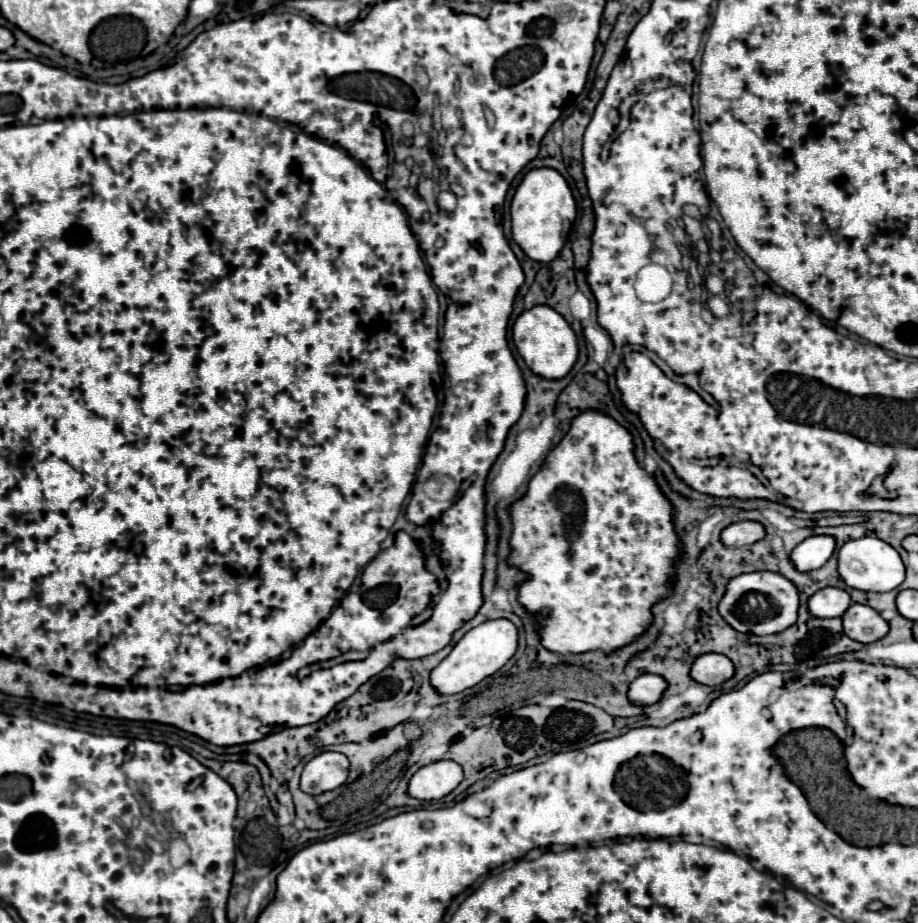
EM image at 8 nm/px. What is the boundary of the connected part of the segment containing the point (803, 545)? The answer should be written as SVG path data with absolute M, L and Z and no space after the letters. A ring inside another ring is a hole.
M813 535L807 537L805 541L801 541L789 555L789 561L793 563L793 567L799 573L809 573L815 571L819 567L823 567L823 563L827 563L827 559L831 557L835 549L835 539L829 535Z

